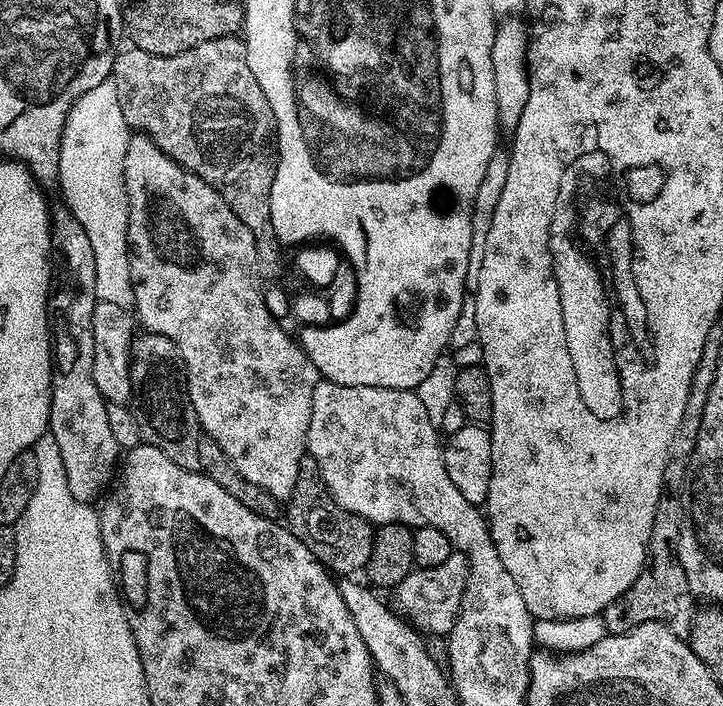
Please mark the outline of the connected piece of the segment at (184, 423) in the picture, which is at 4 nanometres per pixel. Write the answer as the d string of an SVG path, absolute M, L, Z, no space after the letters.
M141 331L132 341L132 398L130 407L138 422L143 443L154 446L191 472L202 468L200 445L202 429L198 414L188 397L188 371L184 368L178 346L157 332Z

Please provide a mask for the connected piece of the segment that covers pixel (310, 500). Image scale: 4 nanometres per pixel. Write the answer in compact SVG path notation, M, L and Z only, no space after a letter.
M305 454L300 463L298 478L294 482L294 494L286 502L286 527L296 535L324 563L329 572L340 578L348 578L352 572L363 573L370 562L370 550L374 550L376 533L373 525L350 510L338 506L328 492L326 482L320 476L314 458Z

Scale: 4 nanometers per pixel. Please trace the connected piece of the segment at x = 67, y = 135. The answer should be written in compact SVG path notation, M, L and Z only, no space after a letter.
M112 79L98 82L94 90L86 90L78 102L70 110L66 118L66 126L62 130L60 143L60 178L58 189L64 195L63 207L82 222L82 230L86 230L86 238L90 238L90 246L94 249L94 290L96 299L110 302L114 306L135 309L134 286L128 265L128 195L124 181L126 166L126 146L130 129L126 118L122 118L122 106L118 103L118 86Z

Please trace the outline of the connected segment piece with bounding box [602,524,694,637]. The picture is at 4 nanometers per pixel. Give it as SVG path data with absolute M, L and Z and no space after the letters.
M654 524L648 543L648 558L638 578L609 608L604 609L604 627L611 634L629 632L634 626L654 622L664 624L674 634L687 637L692 630L694 597L686 582L680 560L676 556L676 543L680 528L666 528L666 524Z

